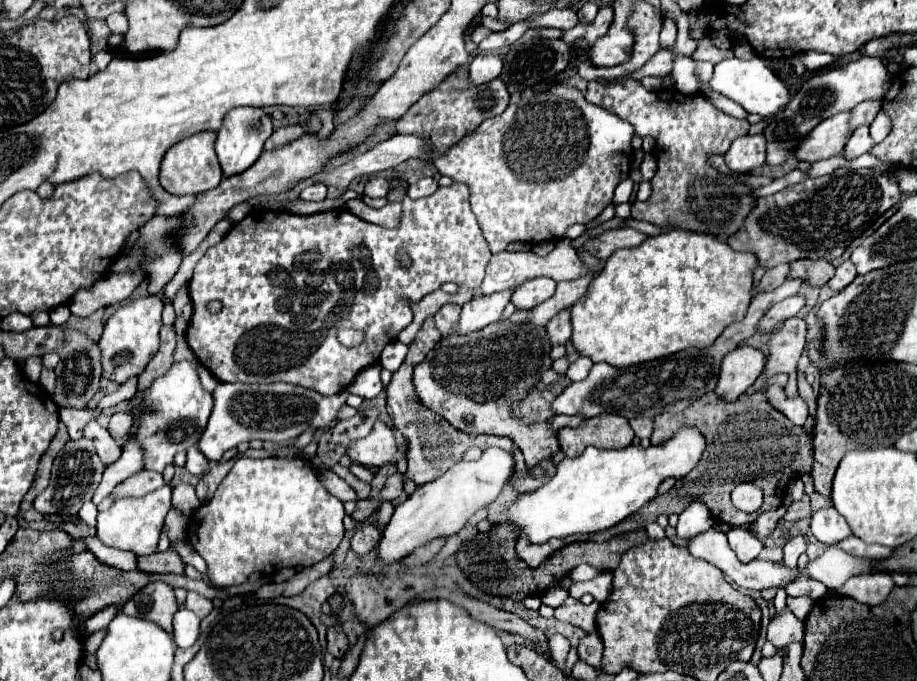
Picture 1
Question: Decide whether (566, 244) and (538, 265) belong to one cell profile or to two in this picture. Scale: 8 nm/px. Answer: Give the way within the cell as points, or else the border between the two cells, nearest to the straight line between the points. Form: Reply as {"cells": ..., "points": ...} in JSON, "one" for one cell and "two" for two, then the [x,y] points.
{"cells":"one","points":[[542,263]]}

